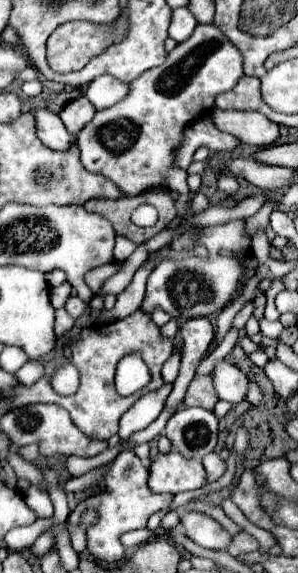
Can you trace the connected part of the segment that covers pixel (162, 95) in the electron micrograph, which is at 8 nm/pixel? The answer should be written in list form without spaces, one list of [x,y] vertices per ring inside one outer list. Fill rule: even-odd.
[[[197,24],[193,34],[177,44],[157,68],[143,72],[129,86],[127,98],[113,104],[111,108],[97,110],[93,120],[77,134],[77,146],[81,150],[81,162],[87,170],[111,178],[125,194],[138,195],[152,187],[165,187],[179,194],[189,194],[187,172],[175,164],[177,150],[183,144],[185,126],[209,112],[215,106],[215,98],[221,92],[233,90],[233,86],[243,76],[243,56],[231,44],[229,38],[215,24]]]

